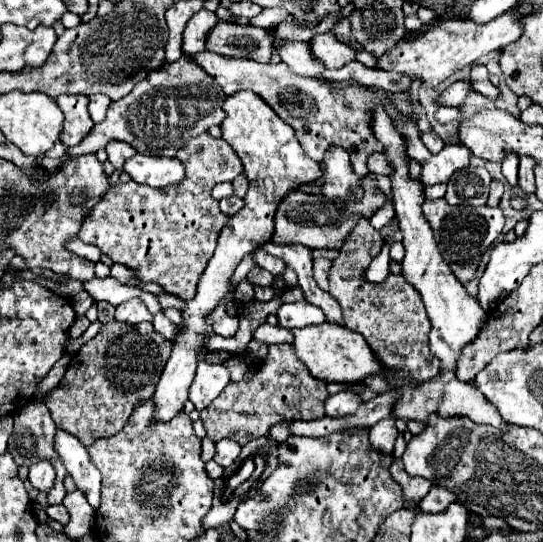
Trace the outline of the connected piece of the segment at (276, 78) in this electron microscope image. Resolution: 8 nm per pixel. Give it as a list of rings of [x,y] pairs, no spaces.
[[[206,51],[196,53],[192,57],[204,67],[204,71],[210,77],[218,81],[218,85],[224,89],[226,95],[234,95],[236,91],[242,91],[242,89],[250,89],[256,95],[260,95],[296,131],[296,139],[300,141],[306,155],[312,157],[314,161],[322,163],[324,151],[330,147],[344,147],[352,157],[352,169],[354,173],[358,173],[358,177],[368,175],[366,157],[370,157],[370,153],[382,153],[382,143],[376,141],[374,131],[370,129],[370,109],[366,109],[366,101],[370,99],[378,101],[378,105],[382,105],[382,109],[392,119],[390,107],[382,103],[382,99],[386,97],[392,101],[398,113],[418,123],[418,117],[412,111],[412,99],[408,93],[380,95],[376,89],[356,85],[354,89],[342,89],[342,93],[336,95],[334,89],[330,89],[330,83],[310,79],[310,77],[298,77],[284,63],[262,65],[256,61],[248,61],[248,59],[226,59],[216,53],[206,53]]]

